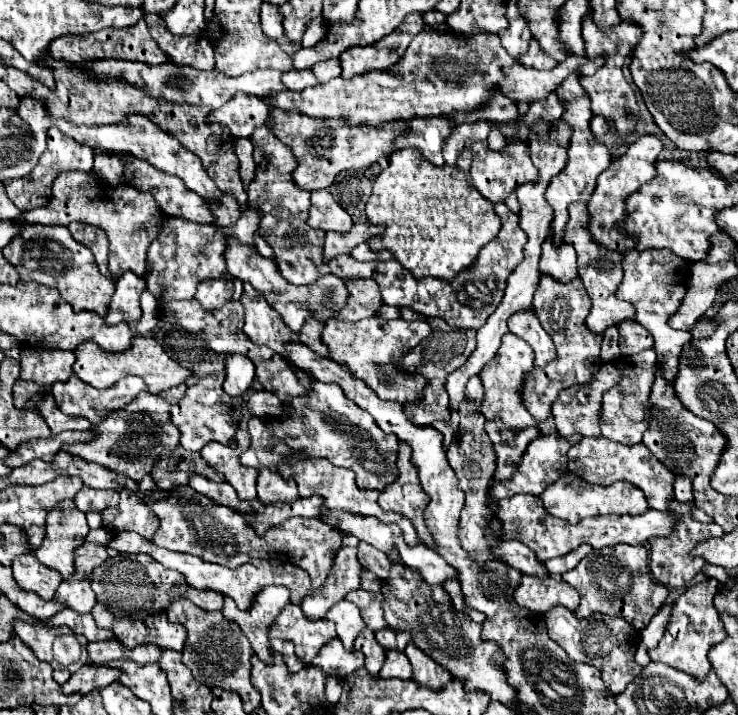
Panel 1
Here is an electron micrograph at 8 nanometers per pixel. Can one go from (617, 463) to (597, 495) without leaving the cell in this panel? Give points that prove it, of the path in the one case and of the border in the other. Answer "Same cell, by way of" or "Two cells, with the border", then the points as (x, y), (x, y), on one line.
Two cells, with the border (581, 478), (584, 481), (603, 486), (614, 484), (616, 481), (630, 482), (644, 492), (644, 497), (647, 497), (650, 509)

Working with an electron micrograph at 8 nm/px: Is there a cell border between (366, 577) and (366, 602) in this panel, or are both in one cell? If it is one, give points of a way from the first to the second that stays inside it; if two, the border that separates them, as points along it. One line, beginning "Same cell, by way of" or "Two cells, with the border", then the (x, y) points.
Two cells, with the border (360, 587), (363, 588), (363, 590), (367, 590), (367, 592), (373, 592), (373, 594), (382, 593)

